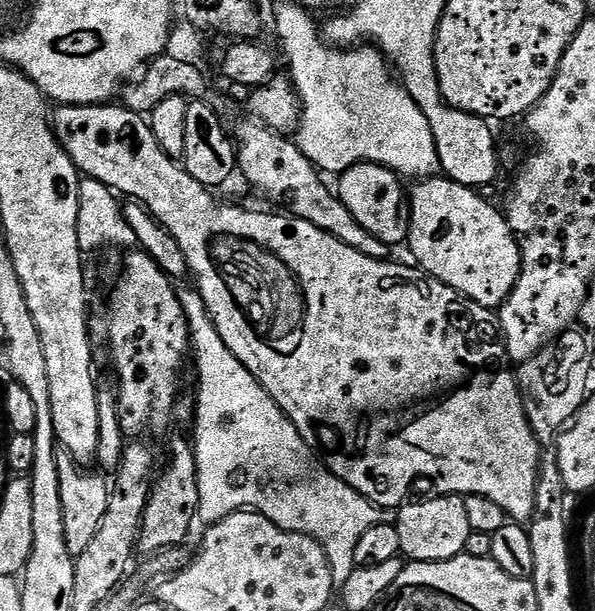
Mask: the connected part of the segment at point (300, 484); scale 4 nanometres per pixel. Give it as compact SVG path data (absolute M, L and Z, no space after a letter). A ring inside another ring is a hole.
M195 287L177 289L177 298L185 312L189 324L189 343L192 360L197 360L197 418L193 421L191 444L197 460L199 503L197 517L205 520L206 526L223 520L227 515L252 511L261 513L271 523L292 533L302 533L315 539L323 547L329 560L334 586L340 587L351 579L351 571L357 568L355 563L355 543L363 539L371 527L392 525L397 520L397 509L382 509L368 501L359 491L352 489L343 479L339 479L326 467L324 460L299 435L295 423L271 399L271 395L231 355L231 347L223 343L223 335L215 327L211 315L201 298L201 292Z

